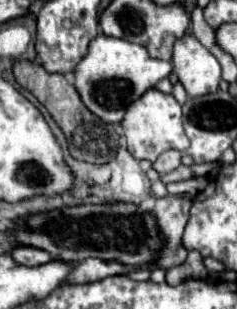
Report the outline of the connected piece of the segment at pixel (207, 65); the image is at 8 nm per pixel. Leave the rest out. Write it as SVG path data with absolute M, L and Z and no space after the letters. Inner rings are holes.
M185 34L177 40L173 50L173 72L191 98L219 90L219 62L193 34Z

